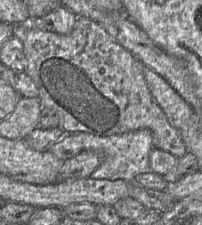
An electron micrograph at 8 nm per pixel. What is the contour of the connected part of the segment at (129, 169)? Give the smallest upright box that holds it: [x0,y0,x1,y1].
[75,129,155,182]

